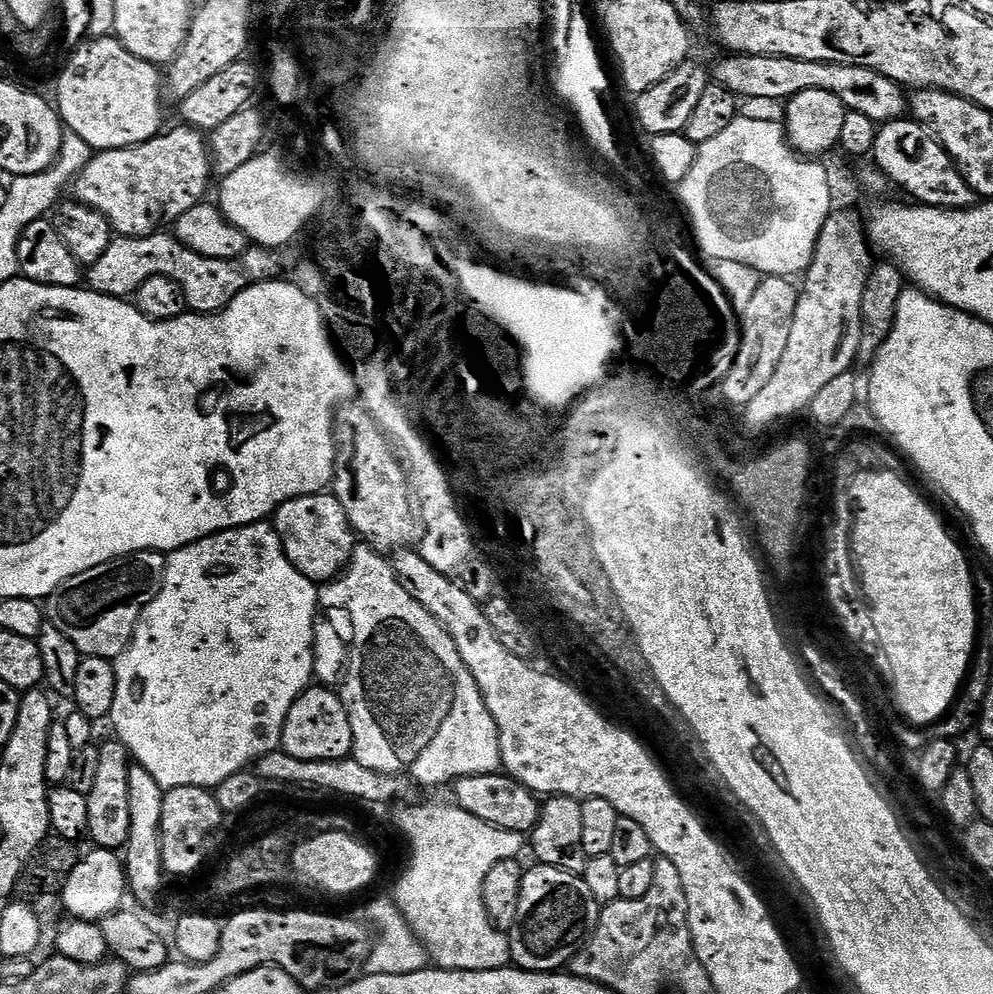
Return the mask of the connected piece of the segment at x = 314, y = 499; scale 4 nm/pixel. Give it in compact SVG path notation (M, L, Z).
M324 492L299 496L280 505L274 513L274 527L286 558L290 558L292 565L313 582L335 580L348 567L358 543L352 523L346 518L346 510L342 510L335 495Z

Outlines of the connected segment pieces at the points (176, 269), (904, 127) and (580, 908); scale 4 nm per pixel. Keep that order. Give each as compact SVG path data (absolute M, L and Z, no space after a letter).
M161 230L153 236L117 235L106 246L106 254L87 269L86 284L91 291L107 296L131 297L151 276L165 276L178 286L184 295L185 305L196 314L215 314L223 310L242 290L265 280L277 277L284 260L279 251L271 248L249 246L234 260L217 260L200 256L172 234Z
M914 118L889 120L876 129L874 150L870 153L875 165L893 185L905 188L915 201L929 208L970 208L977 203L976 192L960 173L959 166L940 145L940 141Z
M545 864L529 867L524 873L520 901L518 902L518 918L510 930L508 945L512 951L512 964L523 968L526 972L556 972L563 966L571 965L576 953L580 951L585 940L595 929L602 911L602 905L590 894L590 886L586 886L583 875L566 870L551 868Z

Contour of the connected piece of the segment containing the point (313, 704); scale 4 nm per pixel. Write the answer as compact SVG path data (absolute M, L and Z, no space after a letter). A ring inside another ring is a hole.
M310 686L290 706L280 748L299 760L347 760L352 756L352 727L341 693L327 686Z

